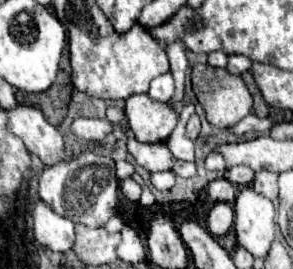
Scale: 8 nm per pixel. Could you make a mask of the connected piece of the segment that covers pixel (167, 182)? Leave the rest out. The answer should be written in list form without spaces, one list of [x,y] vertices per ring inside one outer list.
[[[158,172],[158,174],[150,174],[150,184],[158,190],[170,190],[176,184],[176,176],[174,172]]]

